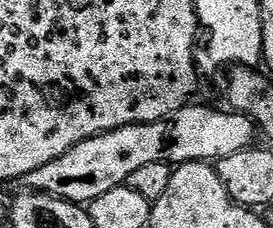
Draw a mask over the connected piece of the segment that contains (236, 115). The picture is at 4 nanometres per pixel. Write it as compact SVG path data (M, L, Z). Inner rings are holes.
M188 103L160 121L121 127L93 139L85 139L77 143L77 147L65 151L61 159L53 159L53 163L45 163L45 167L29 171L29 175L21 178L21 185L24 185L22 188L86 206L93 199L105 195L105 191L113 191L113 187L126 185L129 175L148 163L165 163L172 167L190 161L218 163L229 155L252 148L254 141L251 140L255 133L257 137L254 120L246 113L223 109L210 109L207 105Z

